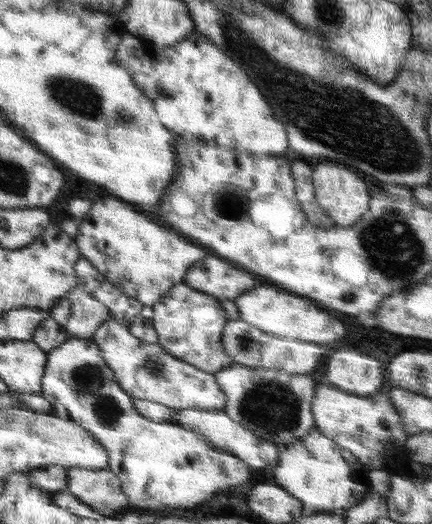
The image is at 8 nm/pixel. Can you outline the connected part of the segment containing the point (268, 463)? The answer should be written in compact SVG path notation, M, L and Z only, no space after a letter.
M197 408L177 409L172 422L177 423L181 427L187 427L187 429L193 429L195 433L199 433L205 439L209 439L211 443L215 443L217 447L223 447L227 453L231 453L236 458L243 460L253 472L258 469L270 468L273 470L273 468L279 465L279 452L281 452L282 446L276 445L275 442L266 438L255 436L250 430L231 420L224 411L201 410Z

